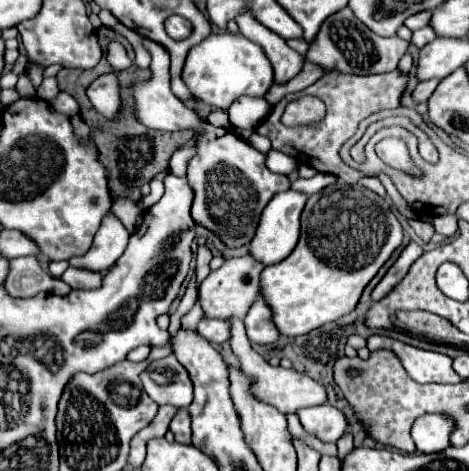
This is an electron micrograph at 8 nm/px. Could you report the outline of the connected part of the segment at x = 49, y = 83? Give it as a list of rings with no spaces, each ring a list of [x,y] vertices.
[[[43,78],[41,86],[37,88],[37,96],[51,102],[55,96],[59,94],[59,86],[57,86],[57,80],[55,78]]]

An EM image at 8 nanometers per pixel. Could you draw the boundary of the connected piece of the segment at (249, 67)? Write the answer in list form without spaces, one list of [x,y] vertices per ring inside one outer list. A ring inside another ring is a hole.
[[[221,32],[207,36],[201,44],[189,50],[183,66],[183,82],[201,102],[227,110],[239,96],[263,98],[273,86],[273,68],[259,44],[241,34]]]

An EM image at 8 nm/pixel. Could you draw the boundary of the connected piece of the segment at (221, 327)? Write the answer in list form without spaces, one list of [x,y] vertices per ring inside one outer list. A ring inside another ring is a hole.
[[[205,318],[205,320],[199,322],[197,330],[205,340],[209,340],[213,344],[221,344],[221,342],[231,338],[231,322],[229,320],[209,320],[209,318]]]

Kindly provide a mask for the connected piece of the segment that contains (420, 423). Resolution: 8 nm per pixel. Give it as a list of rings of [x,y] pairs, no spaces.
[[[421,416],[411,428],[411,438],[419,452],[441,452],[449,446],[451,418],[449,416]]]

